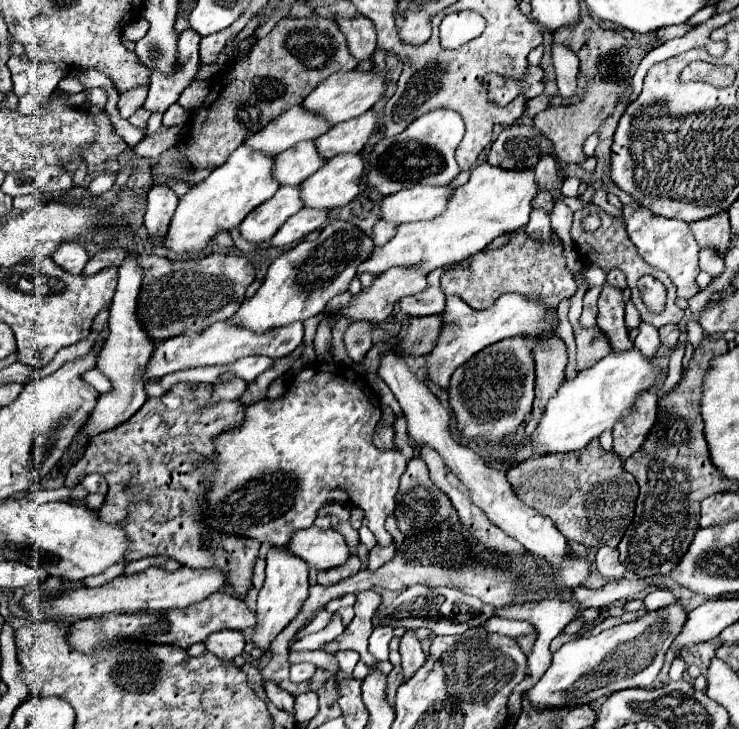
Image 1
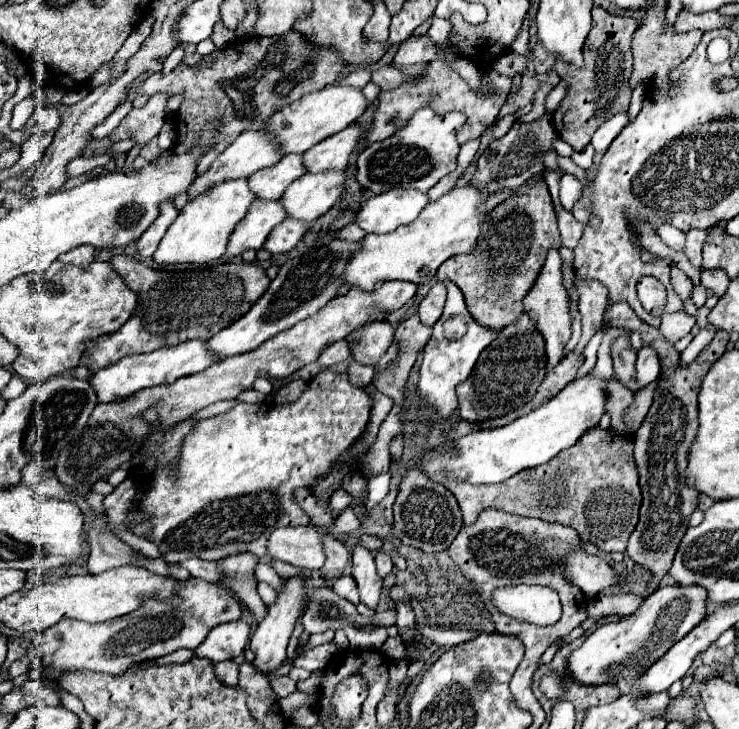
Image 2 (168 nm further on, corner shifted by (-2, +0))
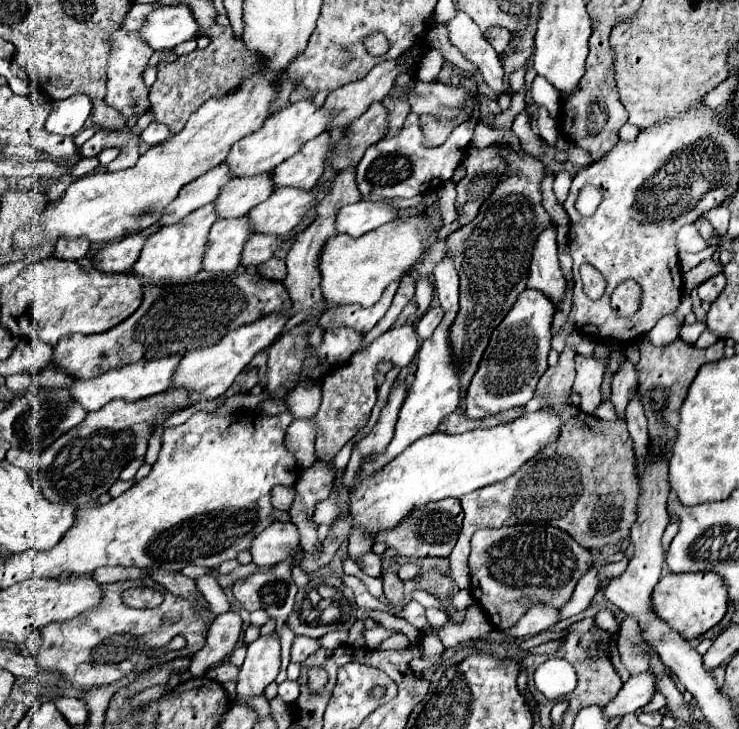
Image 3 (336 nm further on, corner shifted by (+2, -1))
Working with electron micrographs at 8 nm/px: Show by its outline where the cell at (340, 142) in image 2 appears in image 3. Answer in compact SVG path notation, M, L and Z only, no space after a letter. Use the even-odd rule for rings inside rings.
M330 133L308 141L296 155L288 157L272 171L272 181L276 187L298 187L312 189L320 175L324 173L326 153L330 151Z

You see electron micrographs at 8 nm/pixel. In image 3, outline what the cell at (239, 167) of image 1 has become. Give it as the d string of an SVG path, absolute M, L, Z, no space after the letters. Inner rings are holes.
M208 203L192 211L188 217L184 217L176 225L158 229L146 239L138 261L132 265L132 273L154 281L152 284L156 286L176 285L192 279L202 267L204 245L214 221L216 221L216 213L212 209L212 203Z

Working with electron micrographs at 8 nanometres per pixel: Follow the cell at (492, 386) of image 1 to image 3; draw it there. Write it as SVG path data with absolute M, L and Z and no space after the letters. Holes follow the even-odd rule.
M524 289L516 299L516 305L508 311L508 317L494 329L482 363L466 393L466 417L482 419L514 407L524 407L532 395L538 379L548 369L550 351L550 323L556 305L536 289Z

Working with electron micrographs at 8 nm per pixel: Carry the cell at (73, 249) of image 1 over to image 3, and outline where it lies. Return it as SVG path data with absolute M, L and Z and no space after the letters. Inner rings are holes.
M60 239L60 241L56 241L54 257L78 261L88 253L88 247L90 247L90 243L86 239Z

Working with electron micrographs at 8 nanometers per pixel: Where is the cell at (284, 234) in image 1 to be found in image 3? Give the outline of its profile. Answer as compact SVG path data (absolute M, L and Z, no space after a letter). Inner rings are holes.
M252 233L242 249L242 257L240 257L240 267L248 267L248 265L254 265L258 267L260 263L268 261L274 253L278 245L278 239L276 237L268 237L268 235L262 235L262 233Z

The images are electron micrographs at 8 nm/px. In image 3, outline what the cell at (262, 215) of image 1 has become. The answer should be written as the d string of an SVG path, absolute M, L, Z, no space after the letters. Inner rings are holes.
M248 217L216 221L208 235L202 269L210 273L232 273L238 269L244 241L250 237Z

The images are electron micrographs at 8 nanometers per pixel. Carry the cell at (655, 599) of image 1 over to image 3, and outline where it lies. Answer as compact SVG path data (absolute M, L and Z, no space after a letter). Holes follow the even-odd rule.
M602 609L598 615L596 615L596 627L598 629L604 629L604 631L610 631L610 633L616 633L618 631L618 623L614 619L614 615L608 611L608 609Z

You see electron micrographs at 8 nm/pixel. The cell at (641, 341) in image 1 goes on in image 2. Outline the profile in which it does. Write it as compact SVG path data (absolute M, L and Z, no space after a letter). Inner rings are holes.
M644 346L638 350L638 362L636 362L636 376L640 382L640 388L648 386L652 380L656 380L656 376L660 374L660 360L654 348Z

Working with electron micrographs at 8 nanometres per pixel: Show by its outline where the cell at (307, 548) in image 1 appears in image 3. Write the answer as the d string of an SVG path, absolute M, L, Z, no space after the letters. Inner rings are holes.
M274 521L256 537L256 541L252 541L248 551L252 555L252 561L258 567L266 569L284 561L284 557L288 557L288 553L292 553L296 545L298 545L296 525Z

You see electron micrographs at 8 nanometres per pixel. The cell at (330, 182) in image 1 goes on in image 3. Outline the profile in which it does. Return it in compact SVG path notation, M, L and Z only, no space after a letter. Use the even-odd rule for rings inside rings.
M280 187L274 189L272 195L250 209L248 221L252 225L252 233L266 233L266 235L286 235L300 223L304 213L314 207L314 193L304 189Z

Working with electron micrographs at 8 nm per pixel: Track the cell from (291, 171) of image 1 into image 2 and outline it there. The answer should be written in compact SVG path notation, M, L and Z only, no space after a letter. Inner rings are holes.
M286 154L278 164L252 174L248 178L248 184L252 186L252 192L256 192L258 198L276 200L282 198L288 184L292 184L302 174L306 174L302 154Z

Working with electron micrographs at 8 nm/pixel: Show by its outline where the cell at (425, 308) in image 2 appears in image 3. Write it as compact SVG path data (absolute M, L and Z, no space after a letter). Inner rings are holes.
M432 307L432 309L428 309L426 315L420 319L420 323L418 323L418 327L416 327L416 333L418 333L422 339L432 337L436 325L442 321L442 315L444 315L444 311L442 311L440 307Z

